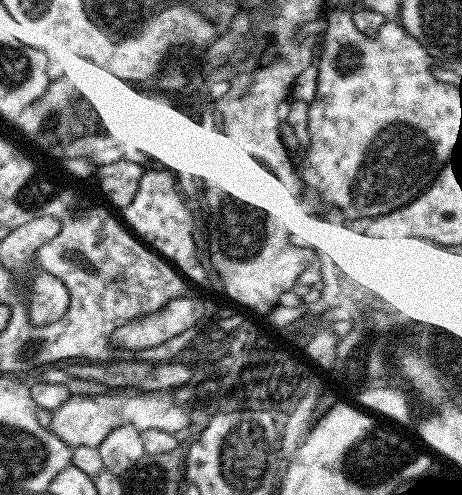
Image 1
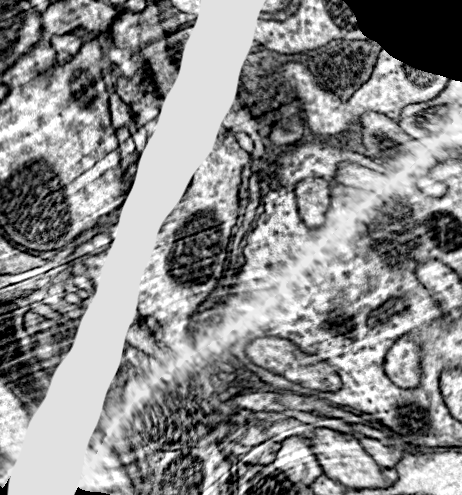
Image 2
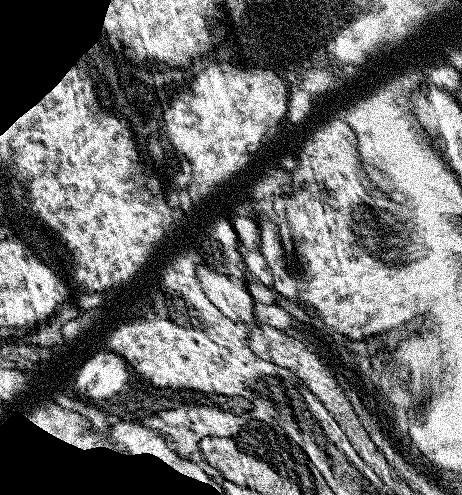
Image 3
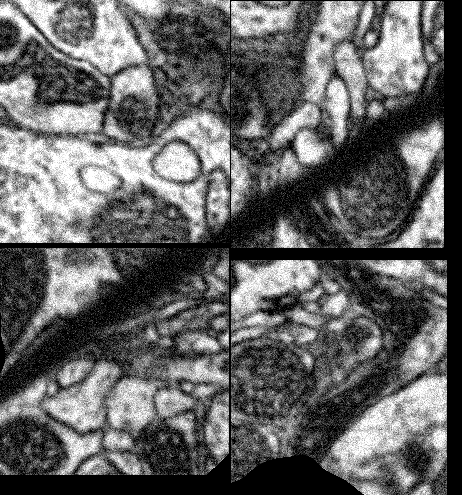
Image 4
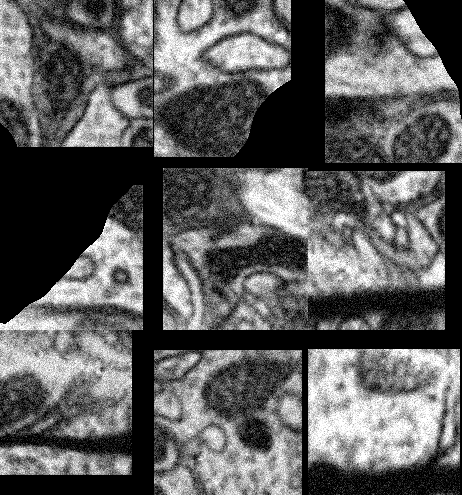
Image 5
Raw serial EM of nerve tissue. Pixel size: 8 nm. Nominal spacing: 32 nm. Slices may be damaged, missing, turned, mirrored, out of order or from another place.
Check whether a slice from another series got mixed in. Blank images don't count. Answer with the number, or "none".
3

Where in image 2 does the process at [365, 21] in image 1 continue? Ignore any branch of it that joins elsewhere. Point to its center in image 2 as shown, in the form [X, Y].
[66, 47]

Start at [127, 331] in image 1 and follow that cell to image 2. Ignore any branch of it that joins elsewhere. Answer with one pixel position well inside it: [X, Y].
[307, 371]

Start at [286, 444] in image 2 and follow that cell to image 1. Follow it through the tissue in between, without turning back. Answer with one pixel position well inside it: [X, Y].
[121, 449]

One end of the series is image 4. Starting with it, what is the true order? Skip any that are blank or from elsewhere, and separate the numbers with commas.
4, 5, 2, 1

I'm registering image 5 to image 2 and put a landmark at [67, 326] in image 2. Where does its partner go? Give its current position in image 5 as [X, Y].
[277, 317]

